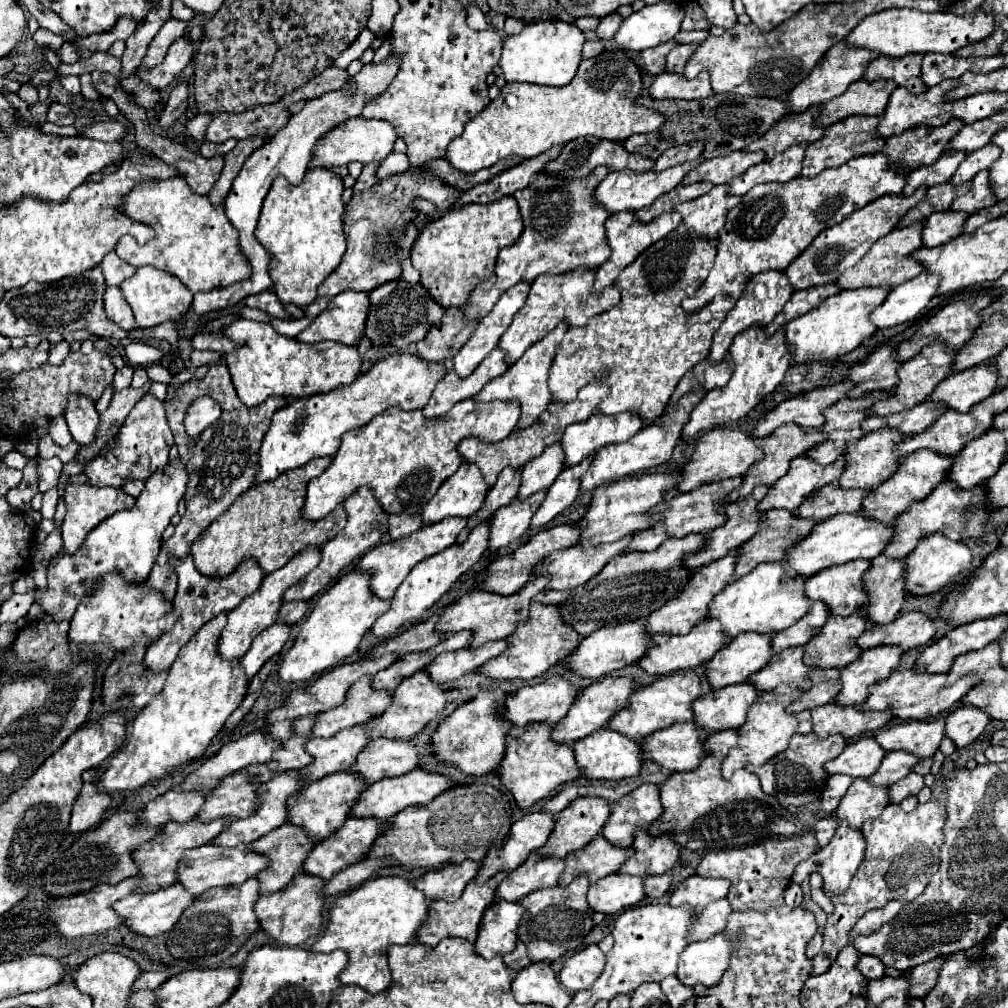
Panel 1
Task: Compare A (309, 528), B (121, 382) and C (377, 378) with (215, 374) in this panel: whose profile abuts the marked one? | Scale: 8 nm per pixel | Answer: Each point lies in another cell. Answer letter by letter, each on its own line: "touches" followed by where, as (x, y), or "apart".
A: touches (217, 516)
B: apart
C: touches (262, 441)

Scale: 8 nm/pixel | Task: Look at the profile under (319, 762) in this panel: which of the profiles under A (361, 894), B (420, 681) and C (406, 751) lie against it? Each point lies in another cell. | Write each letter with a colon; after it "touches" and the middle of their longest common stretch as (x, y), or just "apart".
A: apart
B: touches (368, 731)
C: touches (360, 753)

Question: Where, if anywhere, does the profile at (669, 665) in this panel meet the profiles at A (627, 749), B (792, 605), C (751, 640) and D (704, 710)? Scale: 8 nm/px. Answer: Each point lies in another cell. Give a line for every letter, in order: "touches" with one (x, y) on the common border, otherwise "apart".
A: apart
B: touches (720, 626)
C: touches (717, 651)
D: apart

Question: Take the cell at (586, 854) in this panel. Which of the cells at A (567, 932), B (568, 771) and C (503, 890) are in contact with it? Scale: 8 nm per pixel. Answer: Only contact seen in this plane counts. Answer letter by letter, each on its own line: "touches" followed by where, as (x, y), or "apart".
A: touches (576, 877)
B: apart
C: touches (563, 871)

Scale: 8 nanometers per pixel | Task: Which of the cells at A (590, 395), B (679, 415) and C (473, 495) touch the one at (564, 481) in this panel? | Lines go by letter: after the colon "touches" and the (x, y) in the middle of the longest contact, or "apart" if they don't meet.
A: apart
B: touches (583, 474)
C: apart

